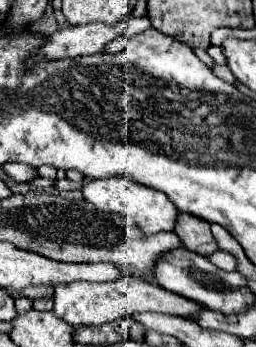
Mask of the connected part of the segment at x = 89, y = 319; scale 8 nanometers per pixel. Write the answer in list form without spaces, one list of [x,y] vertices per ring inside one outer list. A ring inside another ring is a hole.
[[[121,277],[109,283],[89,283],[89,281],[73,281],[67,285],[55,287],[53,293],[55,315],[69,325],[101,325],[105,321],[133,315],[137,311],[173,311],[173,315],[191,315],[199,309],[193,301],[165,291],[159,285],[147,283],[141,277]]]

